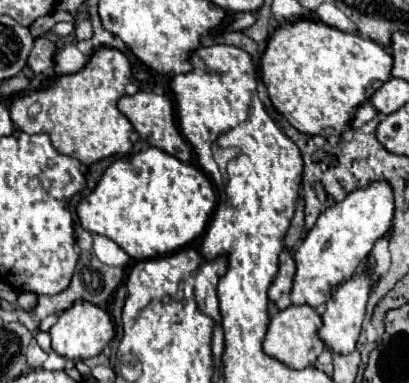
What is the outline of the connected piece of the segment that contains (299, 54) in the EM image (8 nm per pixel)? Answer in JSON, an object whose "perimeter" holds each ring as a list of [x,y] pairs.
{"perimeter":[[[316,19],[288,21],[274,29],[262,53],[262,81],[278,113],[306,135],[342,135],[356,107],[390,79],[392,57],[386,47]]]}

